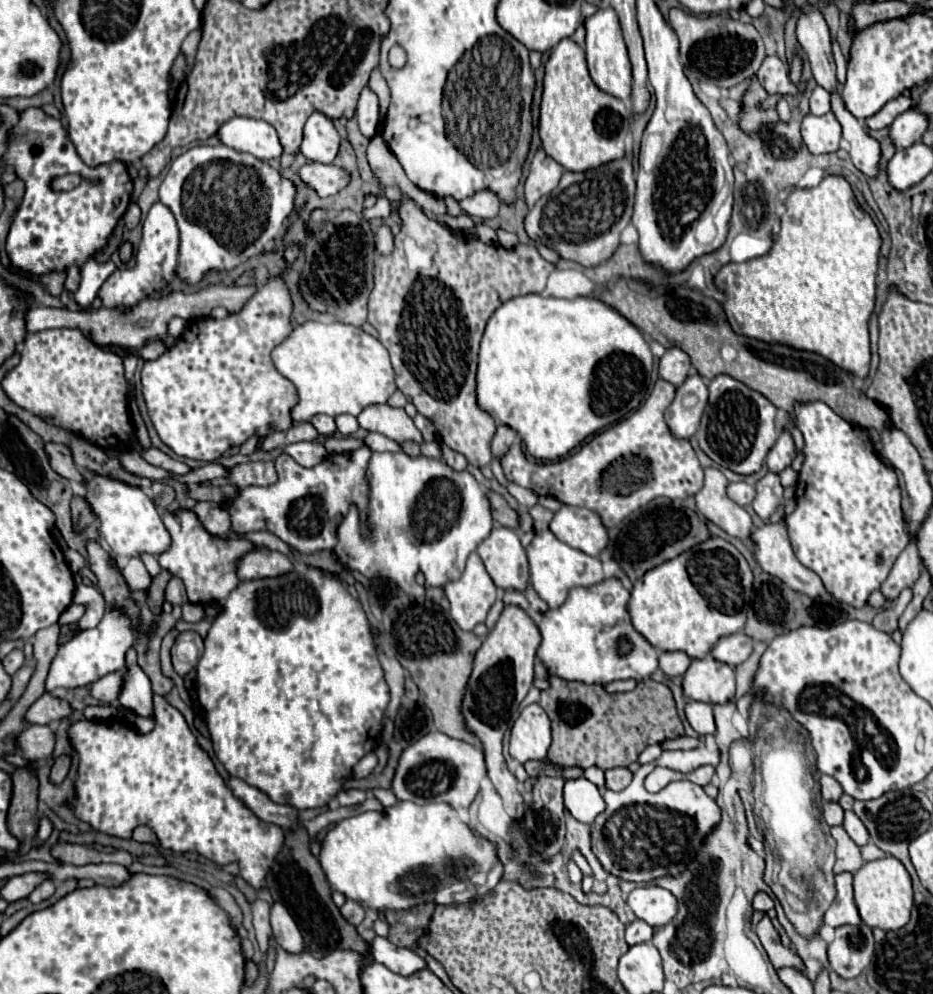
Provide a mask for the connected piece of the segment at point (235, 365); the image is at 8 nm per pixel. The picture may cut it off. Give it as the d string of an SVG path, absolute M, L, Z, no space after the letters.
M269 279L269 283L261 287L239 313L221 321L207 317L195 324L187 324L171 349L159 359L145 363L141 385L147 413L161 441L171 447L175 455L197 461L215 461L229 447L243 445L255 433L265 437L271 431L285 431L291 427L291 407L297 403L297 389L291 381L279 375L271 363L273 347L293 329L293 323L289 321L291 309L291 297L283 279Z

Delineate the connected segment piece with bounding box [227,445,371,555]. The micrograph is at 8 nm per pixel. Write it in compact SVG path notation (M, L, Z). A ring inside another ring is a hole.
M363 445L361 449L351 453L329 455L319 465L307 469L287 453L281 453L275 459L275 467L279 473L275 485L251 485L247 489L241 489L239 495L227 505L231 531L237 535L247 535L251 531L271 531L291 549L309 555L321 549L329 549L329 545L335 543L335 529L351 503L363 509L363 531L367 531L365 517L369 485L365 479L365 469L369 457L371 449Z

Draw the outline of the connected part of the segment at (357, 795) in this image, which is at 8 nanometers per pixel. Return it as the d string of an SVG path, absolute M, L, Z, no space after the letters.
M359 789L339 791L337 799L339 799L339 805L359 805L365 801L365 791L359 791Z

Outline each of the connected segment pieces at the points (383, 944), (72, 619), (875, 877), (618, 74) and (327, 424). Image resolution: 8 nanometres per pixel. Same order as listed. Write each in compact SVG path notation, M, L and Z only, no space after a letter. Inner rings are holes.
M375 935L375 939L369 943L369 951L375 961L383 963L393 973L399 973L405 977L419 971L419 969L425 969L425 961L419 955L415 955L411 949L397 947L379 935Z
M71 603L71 605L63 611L63 615L59 617L59 623L61 623L61 625L65 625L65 623L77 623L83 613L85 613L85 605L75 605L75 603Z
M891 855L865 863L853 875L853 889L855 889L855 903L861 915L861 921L869 927L879 927L883 931L895 931L907 925L911 909L913 909L913 887L911 877L903 863Z
M611 7L599 9L595 15L585 19L585 27L587 27L587 39L585 39L585 43L587 43L587 65L589 65L591 79L605 93L627 101L631 95L633 77L631 77L631 63L629 63L627 47L625 47L625 41L621 35L617 13Z
M315 415L311 419L311 423L315 425L315 429L321 435L333 435L333 431L337 431L337 427L333 427L333 417L329 417L329 415Z

